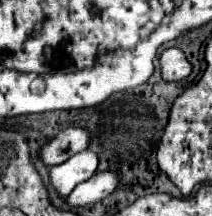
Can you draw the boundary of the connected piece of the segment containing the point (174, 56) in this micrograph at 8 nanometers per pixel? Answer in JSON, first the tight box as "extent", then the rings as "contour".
{"extent":[159,48,191,82],"contour":[[[179,48],[163,50],[159,64],[161,64],[161,74],[165,82],[179,82],[191,74],[191,64],[183,54],[183,50]]]}

